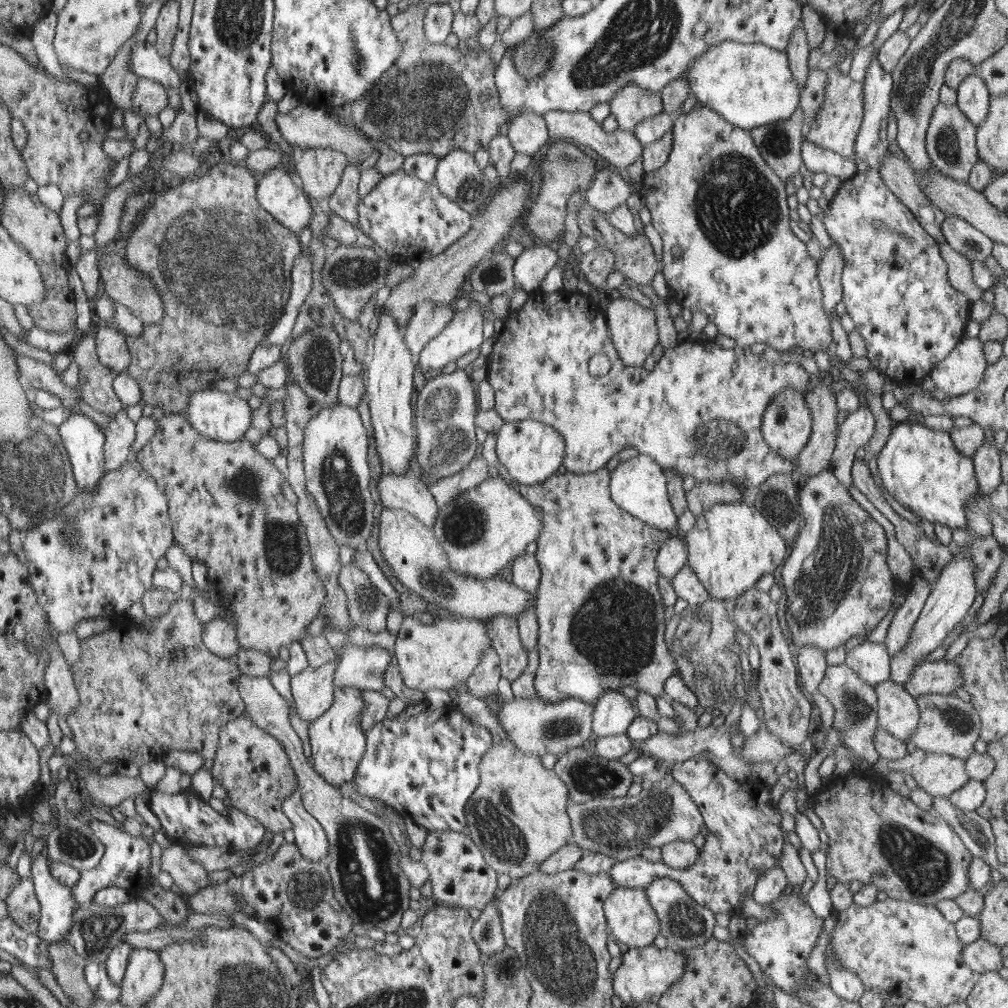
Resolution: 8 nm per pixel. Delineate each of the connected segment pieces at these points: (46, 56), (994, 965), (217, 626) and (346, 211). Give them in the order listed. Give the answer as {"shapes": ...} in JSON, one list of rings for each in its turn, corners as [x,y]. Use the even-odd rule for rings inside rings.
{"shapes":[[[[47,12],[43,18],[40,18],[39,21],[33,24],[33,30],[31,30],[31,37],[29,39],[44,72],[59,78],[63,82],[70,82],[72,80],[63,73],[63,69],[57,62],[52,47],[55,25],[56,14]]],[[[981,938],[964,945],[962,961],[977,975],[983,972],[997,971],[1002,967],[999,946],[989,944]]],[[[222,614],[214,616],[205,622],[204,632],[201,633],[204,646],[220,659],[232,658],[239,649],[236,641],[234,626],[227,623]]],[[[348,164],[343,170],[336,190],[328,196],[330,212],[334,212],[353,226],[356,226],[356,206],[360,199],[357,192],[360,171],[355,165]]]]}

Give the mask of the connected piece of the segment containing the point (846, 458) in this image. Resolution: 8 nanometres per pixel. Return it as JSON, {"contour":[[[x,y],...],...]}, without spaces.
{"contour":[[[865,405],[847,414],[847,417],[837,426],[834,451],[830,460],[829,470],[846,488],[852,486],[850,468],[855,451],[873,436],[875,420],[871,411]]]}

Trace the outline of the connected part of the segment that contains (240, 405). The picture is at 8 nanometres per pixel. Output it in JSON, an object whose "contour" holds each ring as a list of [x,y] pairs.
{"contour":[[[213,388],[198,390],[191,394],[186,408],[187,422],[193,430],[216,442],[233,443],[235,440],[243,440],[245,430],[251,424],[251,410],[247,401],[235,396],[235,393],[221,392]]]}

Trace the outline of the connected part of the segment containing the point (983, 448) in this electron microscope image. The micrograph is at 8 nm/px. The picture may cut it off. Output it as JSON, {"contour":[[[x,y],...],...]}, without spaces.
{"contour":[[[984,440],[971,456],[978,488],[987,497],[1001,481],[999,455],[997,453],[998,450],[994,443]]]}

